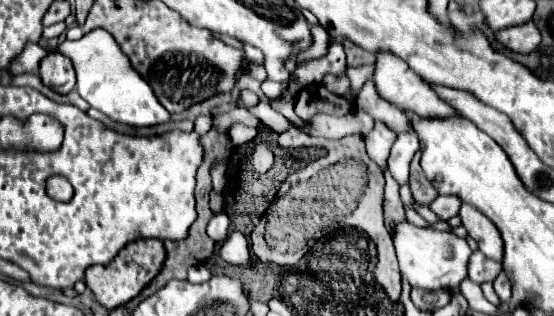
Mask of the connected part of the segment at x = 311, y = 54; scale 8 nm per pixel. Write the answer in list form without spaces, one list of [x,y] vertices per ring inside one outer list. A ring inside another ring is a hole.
[[[311,26],[311,34],[313,34],[313,48],[306,50],[297,58],[299,63],[309,60],[317,60],[323,54],[327,54],[327,46],[331,44],[331,36],[321,28],[321,26]]]

